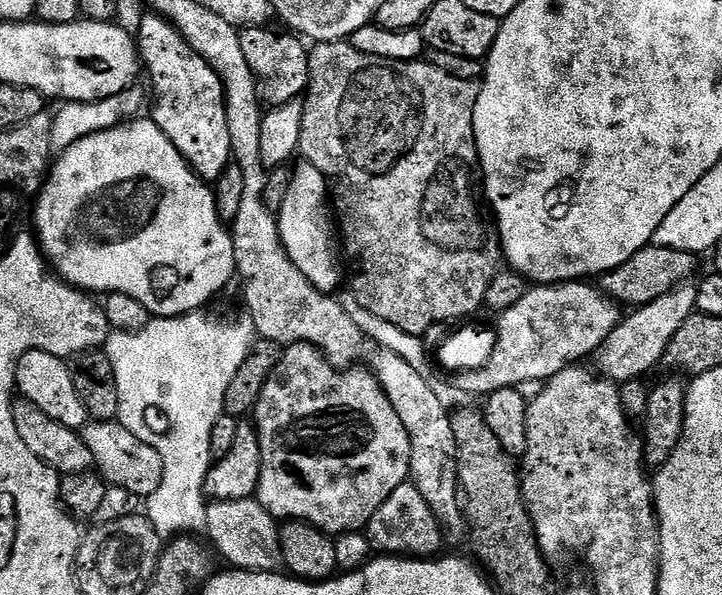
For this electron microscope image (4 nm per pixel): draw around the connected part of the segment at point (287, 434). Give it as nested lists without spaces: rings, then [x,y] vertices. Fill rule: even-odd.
[[[290,344],[281,351],[278,366],[274,366],[274,374],[262,386],[262,394],[258,398],[254,409],[254,423],[256,433],[260,439],[260,485],[256,487],[255,499],[260,501],[270,515],[280,522],[303,520],[305,524],[311,524],[319,528],[325,534],[339,534],[341,532],[358,532],[367,529],[370,518],[374,518],[374,510],[398,490],[410,476],[410,438],[406,426],[402,426],[402,418],[398,418],[398,410],[390,406],[390,398],[382,390],[378,378],[367,367],[353,366],[351,368],[336,368],[322,353],[312,344]]]

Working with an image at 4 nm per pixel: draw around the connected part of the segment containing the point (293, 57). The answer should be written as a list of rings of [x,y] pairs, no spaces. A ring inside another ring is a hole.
[[[272,27],[240,29],[242,51],[246,54],[246,62],[250,62],[250,70],[254,70],[258,98],[265,109],[282,106],[307,92],[310,74],[309,49],[305,41],[291,31],[279,32],[278,29]]]

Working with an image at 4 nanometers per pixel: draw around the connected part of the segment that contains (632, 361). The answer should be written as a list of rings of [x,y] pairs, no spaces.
[[[692,282],[679,284],[677,288],[670,290],[670,294],[662,294],[662,298],[654,298],[654,302],[641,304],[629,312],[632,313],[629,316],[627,313],[621,319],[620,325],[608,335],[606,342],[600,345],[594,356],[597,364],[595,367],[598,369],[599,375],[606,380],[611,380],[617,386],[647,377],[647,372],[654,371],[656,364],[658,368],[670,346],[670,338],[674,338],[674,334],[678,334],[678,330],[682,330],[682,322],[686,322],[686,318],[690,318],[696,312],[696,284]]]

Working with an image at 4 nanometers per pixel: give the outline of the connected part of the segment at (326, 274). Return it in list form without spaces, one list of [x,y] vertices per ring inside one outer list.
[[[307,162],[295,165],[290,182],[290,190],[286,194],[286,202],[282,202],[278,213],[280,221],[280,237],[290,254],[290,262],[310,278],[310,282],[320,292],[335,293],[340,283],[345,283],[346,268],[342,263],[342,244],[338,239],[338,224],[334,219],[333,209],[330,207],[330,193],[328,191],[328,177],[323,176],[317,168]]]

